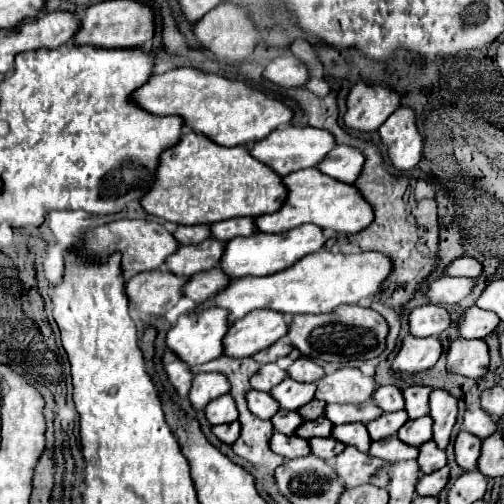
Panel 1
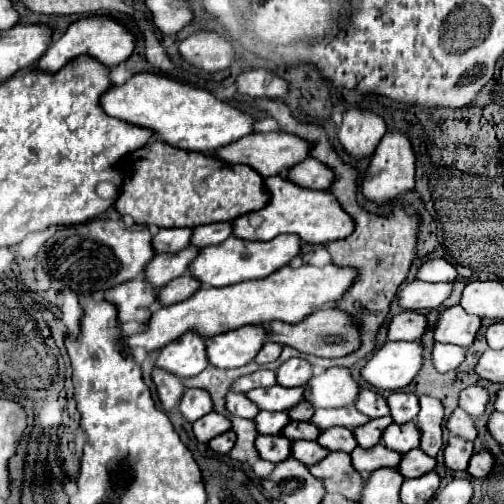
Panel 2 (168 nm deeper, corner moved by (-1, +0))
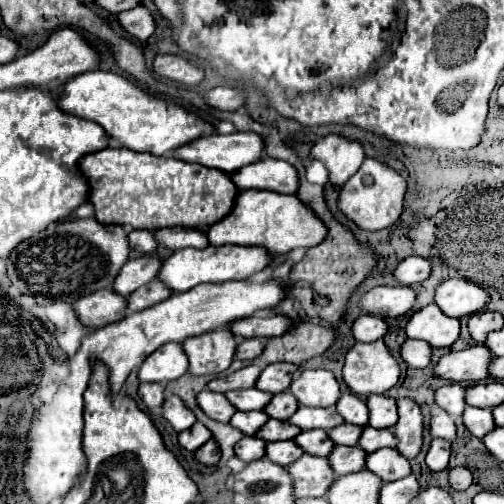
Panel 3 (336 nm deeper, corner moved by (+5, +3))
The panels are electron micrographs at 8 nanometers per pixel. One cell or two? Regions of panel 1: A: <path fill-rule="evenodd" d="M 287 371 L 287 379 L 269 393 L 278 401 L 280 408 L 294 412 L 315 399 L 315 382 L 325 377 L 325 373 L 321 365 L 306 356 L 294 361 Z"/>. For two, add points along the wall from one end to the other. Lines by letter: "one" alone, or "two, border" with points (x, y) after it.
A: two, border (288, 376), (299, 381), (314, 382)

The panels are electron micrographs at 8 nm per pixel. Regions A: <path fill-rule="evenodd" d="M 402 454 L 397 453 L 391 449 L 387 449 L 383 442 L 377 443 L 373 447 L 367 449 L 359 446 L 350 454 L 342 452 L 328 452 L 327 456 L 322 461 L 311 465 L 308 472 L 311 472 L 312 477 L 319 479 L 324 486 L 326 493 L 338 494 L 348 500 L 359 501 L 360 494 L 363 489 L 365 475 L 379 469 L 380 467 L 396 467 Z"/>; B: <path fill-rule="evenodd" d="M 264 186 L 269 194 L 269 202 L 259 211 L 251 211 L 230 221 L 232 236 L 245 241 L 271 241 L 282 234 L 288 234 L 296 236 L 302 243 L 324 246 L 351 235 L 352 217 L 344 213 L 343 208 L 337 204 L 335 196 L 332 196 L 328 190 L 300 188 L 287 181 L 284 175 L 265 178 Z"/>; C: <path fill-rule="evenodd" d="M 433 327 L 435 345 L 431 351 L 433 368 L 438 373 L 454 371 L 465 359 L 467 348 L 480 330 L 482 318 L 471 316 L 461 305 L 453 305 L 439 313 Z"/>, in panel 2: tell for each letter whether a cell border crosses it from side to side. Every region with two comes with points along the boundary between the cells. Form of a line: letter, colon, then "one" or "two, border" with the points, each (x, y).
A: two, border (350, 454), (350, 464), (364, 475)
B: one
C: two, border (436, 342), (456, 344), (466, 349)

